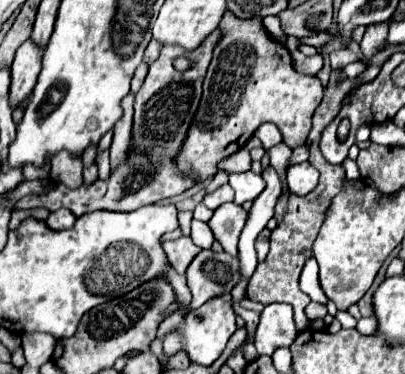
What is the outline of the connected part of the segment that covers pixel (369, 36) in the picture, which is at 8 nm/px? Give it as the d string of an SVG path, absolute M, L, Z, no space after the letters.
M387 22L367 26L367 34L365 34L363 42L359 44L361 46L361 54L365 56L365 60L369 60L371 56L375 56L379 50L385 48L385 44L387 44L387 30L389 30Z

